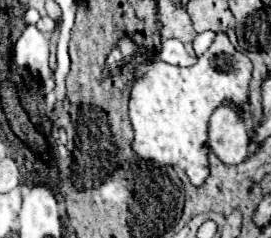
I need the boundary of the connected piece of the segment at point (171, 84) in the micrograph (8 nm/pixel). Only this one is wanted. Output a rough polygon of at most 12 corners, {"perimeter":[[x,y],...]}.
{"perimeter":[[217,33],[191,67],[137,65],[131,151],[209,177],[209,117],[251,61]]}

